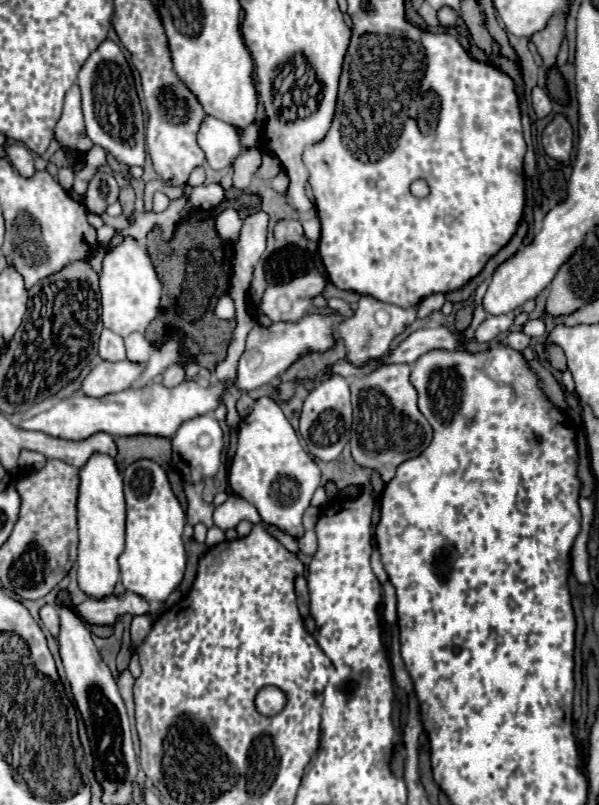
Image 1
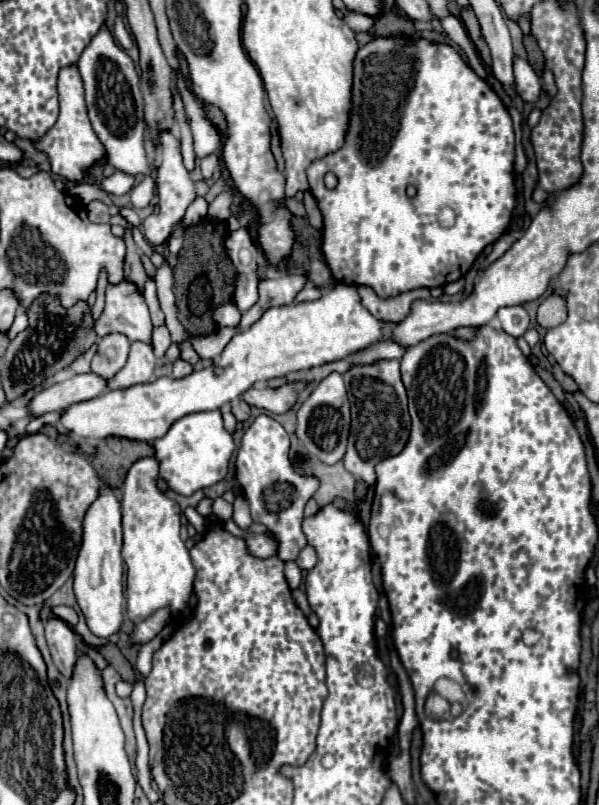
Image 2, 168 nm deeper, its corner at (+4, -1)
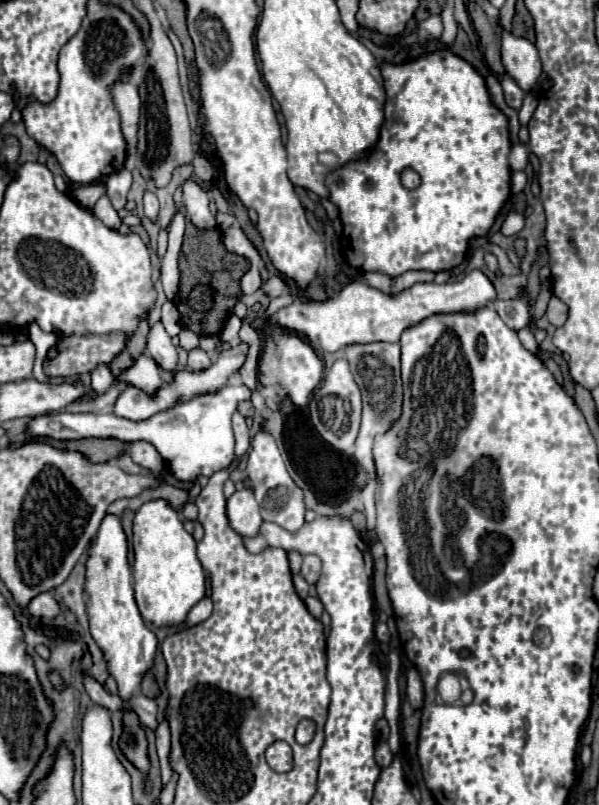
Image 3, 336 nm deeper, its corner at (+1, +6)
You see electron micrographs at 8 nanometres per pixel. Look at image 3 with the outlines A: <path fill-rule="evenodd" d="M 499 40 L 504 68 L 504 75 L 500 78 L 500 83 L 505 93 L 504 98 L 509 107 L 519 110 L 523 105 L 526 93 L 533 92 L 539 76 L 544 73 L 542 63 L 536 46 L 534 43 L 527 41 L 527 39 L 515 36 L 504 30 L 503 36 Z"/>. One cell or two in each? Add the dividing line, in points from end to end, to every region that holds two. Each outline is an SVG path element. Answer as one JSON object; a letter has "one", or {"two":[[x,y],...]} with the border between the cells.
{"A":{"two":[[504,72],[515,82],[525,93]]}}

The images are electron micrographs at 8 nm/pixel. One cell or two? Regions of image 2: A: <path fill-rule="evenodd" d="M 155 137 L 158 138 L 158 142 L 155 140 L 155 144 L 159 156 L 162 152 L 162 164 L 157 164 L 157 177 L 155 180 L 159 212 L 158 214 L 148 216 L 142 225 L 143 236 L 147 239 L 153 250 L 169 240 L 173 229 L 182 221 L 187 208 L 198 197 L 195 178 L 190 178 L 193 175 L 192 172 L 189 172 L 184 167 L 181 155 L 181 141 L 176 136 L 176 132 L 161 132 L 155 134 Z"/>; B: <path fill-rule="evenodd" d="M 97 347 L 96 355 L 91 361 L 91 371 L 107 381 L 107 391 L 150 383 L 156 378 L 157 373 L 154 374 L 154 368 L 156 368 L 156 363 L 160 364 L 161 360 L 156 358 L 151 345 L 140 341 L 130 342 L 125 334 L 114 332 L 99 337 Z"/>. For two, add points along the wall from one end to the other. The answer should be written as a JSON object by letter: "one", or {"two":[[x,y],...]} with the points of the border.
{"A":"one","B":{"two":[[131,342],[125,363],[107,381]]}}

